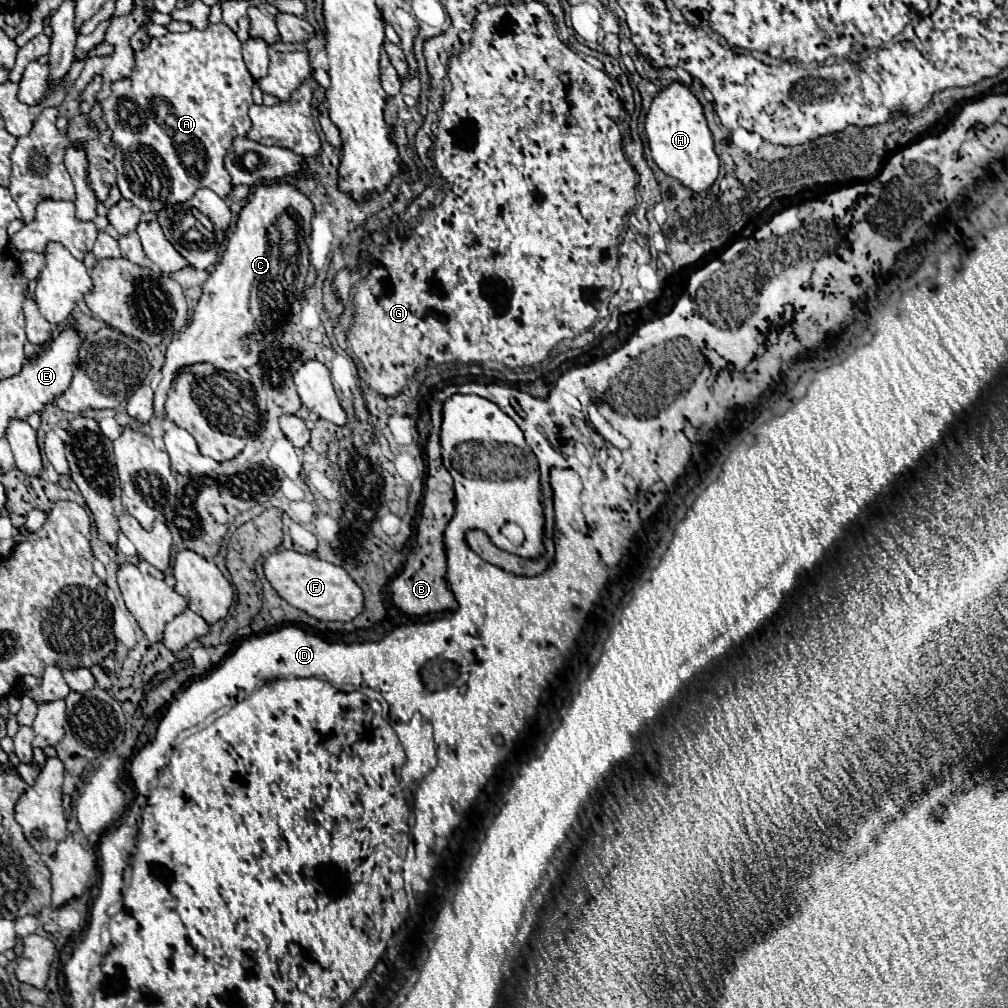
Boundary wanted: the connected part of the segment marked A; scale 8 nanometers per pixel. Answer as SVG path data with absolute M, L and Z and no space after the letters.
M216 23L216 25L208 25L204 31L198 29L190 29L186 33L166 33L164 37L152 39L150 45L142 51L136 51L134 55L134 69L132 75L120 81L112 83L112 93L110 97L106 97L100 107L102 107L102 119L108 125L108 129L112 131L112 141L116 145L116 157L114 157L114 167L116 167L116 185L122 193L124 199L132 201L136 207L140 207L144 213L146 211L160 211L166 205L174 205L180 201L188 201L188 197L192 197L192 193L200 187L208 187L212 189L216 195L226 197L226 193L230 191L230 181L228 181L228 173L224 169L224 153L228 151L228 145L232 145L234 137L244 137L246 131L250 129L250 119L248 119L248 107L252 105L252 85L254 79L248 73L244 61L242 61L242 47L240 41L236 37L236 33L226 27L224 23Z

